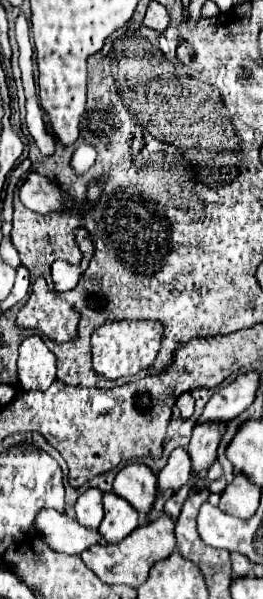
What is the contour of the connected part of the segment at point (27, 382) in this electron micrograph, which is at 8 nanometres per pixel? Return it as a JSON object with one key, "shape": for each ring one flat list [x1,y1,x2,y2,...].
{"shape":[[29,337,19,347,17,385,19,389,43,391,55,381,55,355,39,337]]}

